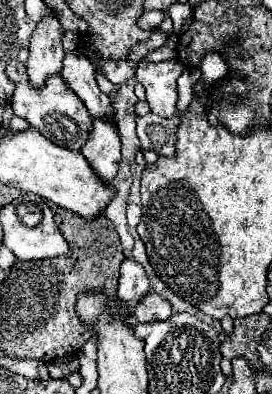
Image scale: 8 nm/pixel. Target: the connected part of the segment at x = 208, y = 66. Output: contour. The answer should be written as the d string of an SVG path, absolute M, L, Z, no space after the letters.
M211 50L211 52L205 54L205 58L201 58L199 68L201 68L201 74L203 74L201 76L203 82L215 82L215 80L219 80L219 78L223 78L227 74L229 64L225 62L225 58L221 54Z

